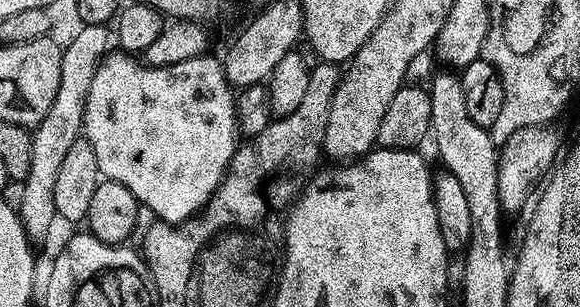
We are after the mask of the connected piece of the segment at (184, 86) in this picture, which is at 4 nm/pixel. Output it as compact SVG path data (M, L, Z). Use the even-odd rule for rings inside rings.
M111 50L104 56L103 61L99 63L97 74L93 74L93 82L89 86L83 110L82 135L89 142L89 146L93 146L93 155L97 157L97 166L102 179L121 182L121 186L125 186L125 190L133 193L146 211L148 208L149 211L156 212L159 215L156 217L162 223L178 226L192 219L211 199L211 195L215 193L215 189L222 182L227 169L231 166L231 159L237 149L235 128L237 132L237 96L233 91L232 85L227 82L227 75L223 73L222 63L216 57L214 60L211 54L204 54L189 58L185 62L177 62L173 66L152 68L150 64L136 58L134 55L122 50Z

